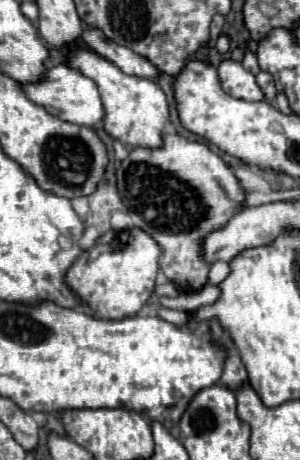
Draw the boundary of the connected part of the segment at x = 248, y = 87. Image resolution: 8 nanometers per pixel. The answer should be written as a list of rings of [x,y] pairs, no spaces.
[[[222,60],[218,66],[218,74],[220,74],[222,88],[234,98],[240,98],[246,102],[258,102],[266,98],[260,86],[256,84],[254,74],[250,74],[240,62]]]

